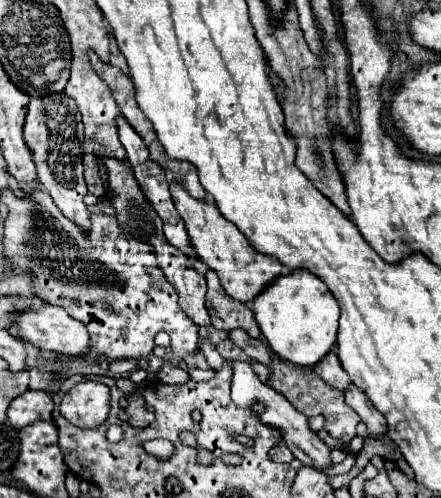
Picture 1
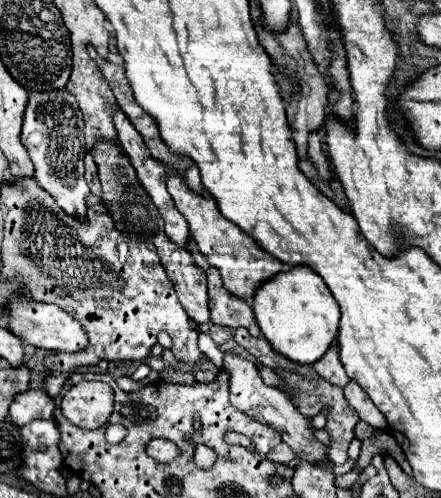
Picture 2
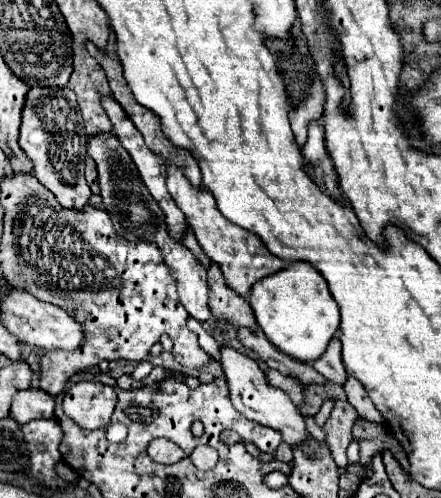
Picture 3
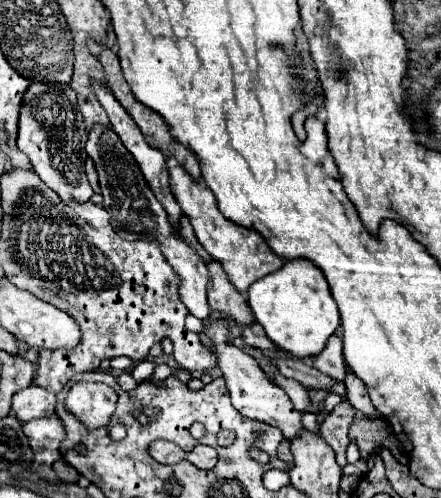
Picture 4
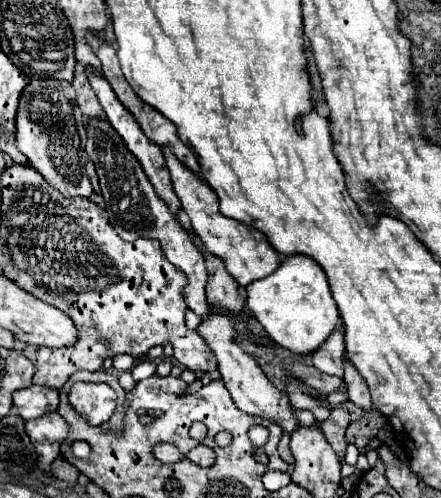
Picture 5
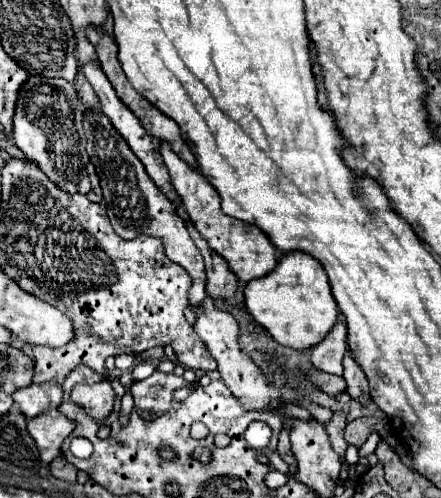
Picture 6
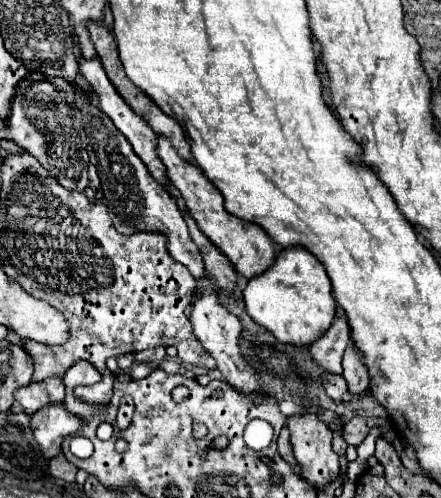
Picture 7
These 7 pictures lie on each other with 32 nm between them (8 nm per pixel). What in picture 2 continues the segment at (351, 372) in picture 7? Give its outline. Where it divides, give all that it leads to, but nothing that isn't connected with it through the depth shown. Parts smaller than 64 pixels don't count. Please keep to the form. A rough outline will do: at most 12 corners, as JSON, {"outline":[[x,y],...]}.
{"outline":[[360,384],[344,388],[348,404],[370,426],[384,430],[384,416],[376,410]]}

